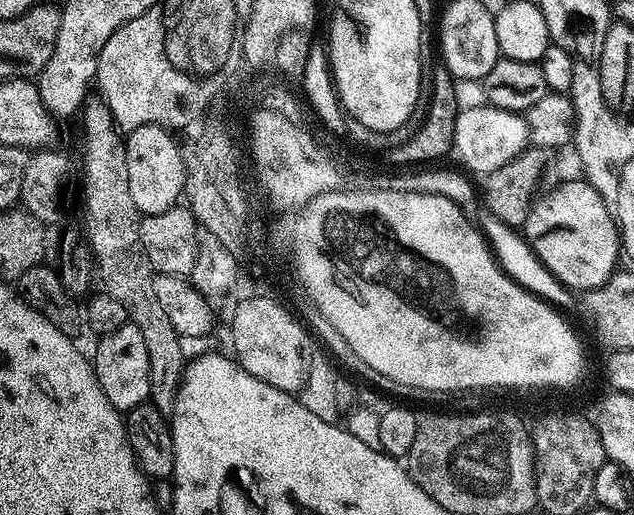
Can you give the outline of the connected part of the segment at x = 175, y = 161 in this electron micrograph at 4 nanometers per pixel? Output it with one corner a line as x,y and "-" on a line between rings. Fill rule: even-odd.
140,126
124,135
127,188
131,188
131,200
135,200
135,208
142,216
167,212
182,201
185,192
185,155
172,136
162,126

